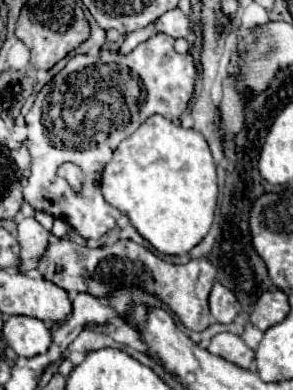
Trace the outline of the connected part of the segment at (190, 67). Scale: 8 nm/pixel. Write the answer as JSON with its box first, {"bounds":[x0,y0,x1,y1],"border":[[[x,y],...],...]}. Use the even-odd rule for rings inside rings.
{"bounds":[23,33,197,239],"border":[[[163,33],[137,45],[127,57],[101,51],[93,63],[91,57],[73,55],[67,67],[41,89],[27,117],[29,137],[25,145],[31,153],[31,173],[23,191],[25,201],[33,209],[51,213],[53,217],[67,215],[73,231],[85,239],[103,237],[115,227],[115,219],[121,215],[101,195],[99,183],[105,163],[111,159],[115,147],[147,117],[163,115],[169,121],[177,121],[193,95],[195,77],[197,67],[193,57],[189,53],[177,55],[173,51],[173,39]],[[67,161],[83,171],[81,193],[75,193],[71,187],[51,189],[59,179],[57,169]]]}

